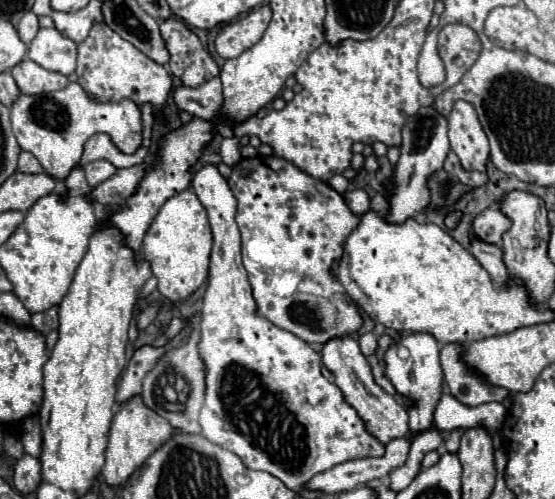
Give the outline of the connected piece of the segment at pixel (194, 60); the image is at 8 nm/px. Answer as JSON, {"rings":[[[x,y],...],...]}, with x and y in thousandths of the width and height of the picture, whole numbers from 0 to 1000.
{"rings":[[[319,36],[286,48],[290,72],[305,100],[305,140],[333,172],[355,176],[366,164],[395,152],[391,124],[362,92],[359,76]]]}

